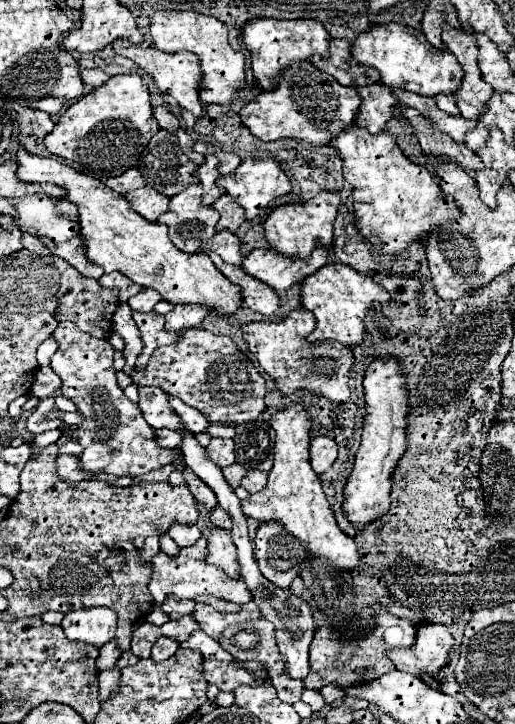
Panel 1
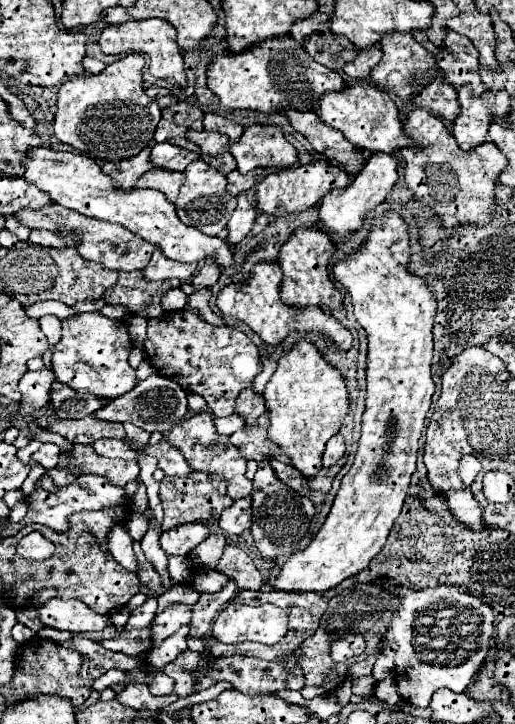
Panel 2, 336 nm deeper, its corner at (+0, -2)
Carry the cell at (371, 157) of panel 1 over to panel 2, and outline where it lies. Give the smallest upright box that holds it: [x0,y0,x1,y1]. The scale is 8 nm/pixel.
[320,81,414,153]

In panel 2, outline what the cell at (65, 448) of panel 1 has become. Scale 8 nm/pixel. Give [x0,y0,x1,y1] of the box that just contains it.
[92,439,138,459]

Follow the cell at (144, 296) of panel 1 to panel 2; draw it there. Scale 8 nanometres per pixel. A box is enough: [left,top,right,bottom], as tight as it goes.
[144,249,198,281]

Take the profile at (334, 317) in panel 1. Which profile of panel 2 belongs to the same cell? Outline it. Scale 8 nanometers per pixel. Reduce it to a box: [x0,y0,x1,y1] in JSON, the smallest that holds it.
[278,227,342,309]

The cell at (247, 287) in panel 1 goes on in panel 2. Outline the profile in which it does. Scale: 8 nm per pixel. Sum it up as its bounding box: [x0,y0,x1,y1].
[24,147,234,269]

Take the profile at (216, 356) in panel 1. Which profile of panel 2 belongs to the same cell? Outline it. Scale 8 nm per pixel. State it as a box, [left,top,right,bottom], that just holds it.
[144,309,262,417]

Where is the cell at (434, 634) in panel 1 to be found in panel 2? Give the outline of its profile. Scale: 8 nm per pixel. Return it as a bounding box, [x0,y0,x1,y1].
[396,587,492,707]

